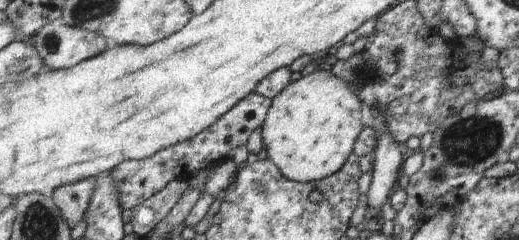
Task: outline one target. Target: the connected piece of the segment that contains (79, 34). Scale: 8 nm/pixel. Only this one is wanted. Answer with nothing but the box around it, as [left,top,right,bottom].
[30,18,114,70]

